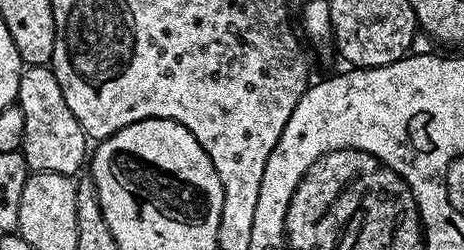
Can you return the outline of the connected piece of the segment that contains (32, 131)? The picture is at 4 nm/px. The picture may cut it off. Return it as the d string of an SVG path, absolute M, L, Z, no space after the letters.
M25 66L21 70L16 103L26 117L22 150L29 168L33 172L45 171L75 176L76 170L83 163L85 166L90 143L82 125L78 125L74 113L70 113L70 108L66 106L66 97L62 97L62 85L58 85L58 77L52 72L51 66Z

